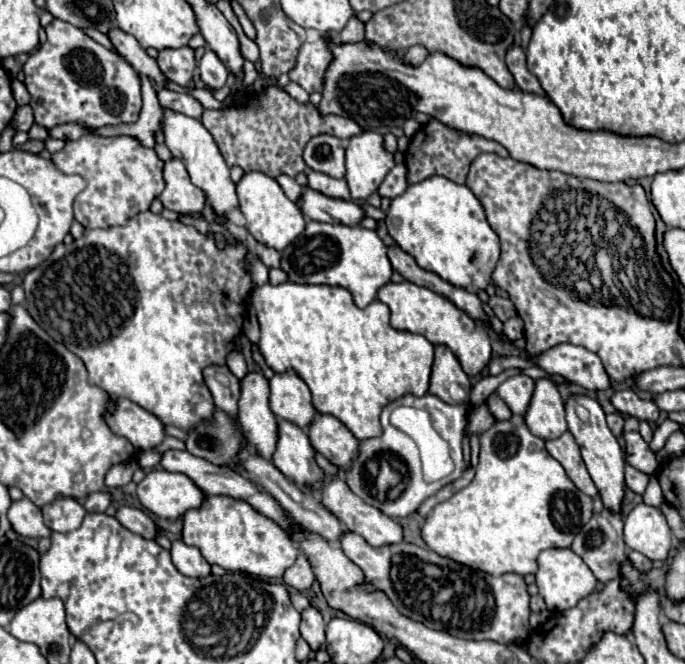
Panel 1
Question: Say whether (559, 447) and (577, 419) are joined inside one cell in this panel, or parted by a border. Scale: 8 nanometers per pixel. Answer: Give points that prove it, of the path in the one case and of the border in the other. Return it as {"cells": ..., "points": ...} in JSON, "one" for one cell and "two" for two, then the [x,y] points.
{"cells":"two","points":[[568,431],[574,435],[578,446],[580,446],[582,460],[584,460],[584,464],[586,464],[586,468],[598,489],[598,495]]}

